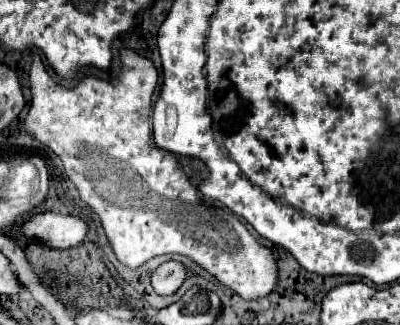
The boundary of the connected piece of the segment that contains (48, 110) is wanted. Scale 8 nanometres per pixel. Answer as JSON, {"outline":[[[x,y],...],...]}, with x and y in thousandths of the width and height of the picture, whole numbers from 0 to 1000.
{"outline":[[[303,148],[298,166],[303,222],[288,252],[213,234],[183,265],[143,258],[123,234],[103,178],[83,172],[73,215],[78,332],[58,369],[63,400],[153,486],[168,548],[198,585],[203,615],[248,665],[263,726],[303,812],[318,825],[348,825],[403,782],[458,782],[618,929],[673,911],[698,868],[698,825],[683,769],[648,751],[593,665],[508,622],[463,517],[448,505],[448,486],[388,449],[378,388],[378,302],[398,246],[393,209],[373,178],[358,178],[333,154]]]}

